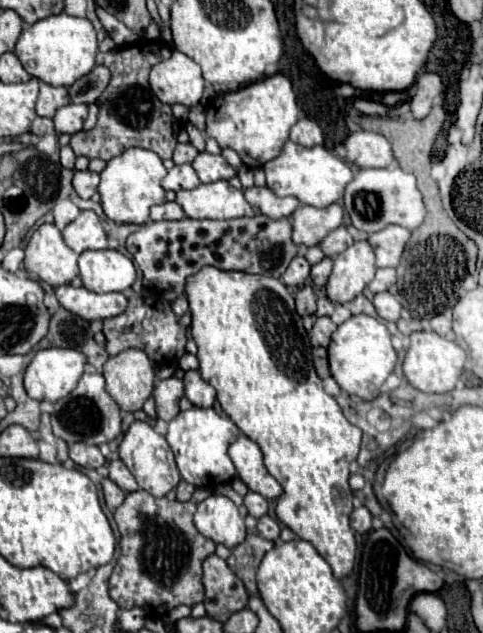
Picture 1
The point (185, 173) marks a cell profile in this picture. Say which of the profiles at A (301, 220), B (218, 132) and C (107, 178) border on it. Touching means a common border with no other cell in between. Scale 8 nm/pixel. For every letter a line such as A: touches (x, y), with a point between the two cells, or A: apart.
A: apart
B: apart
C: touches (160, 182)

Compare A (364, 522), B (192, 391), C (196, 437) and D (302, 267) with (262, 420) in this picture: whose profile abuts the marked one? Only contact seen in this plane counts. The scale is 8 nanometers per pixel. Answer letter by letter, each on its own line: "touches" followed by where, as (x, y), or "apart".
A: touches (350, 524)
B: touches (209, 384)
C: touches (232, 420)
D: touches (286, 285)

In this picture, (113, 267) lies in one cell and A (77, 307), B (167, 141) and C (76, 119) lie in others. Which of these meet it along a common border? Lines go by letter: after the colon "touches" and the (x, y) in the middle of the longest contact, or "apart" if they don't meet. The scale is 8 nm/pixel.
A: touches (101, 292)
B: apart
C: apart

